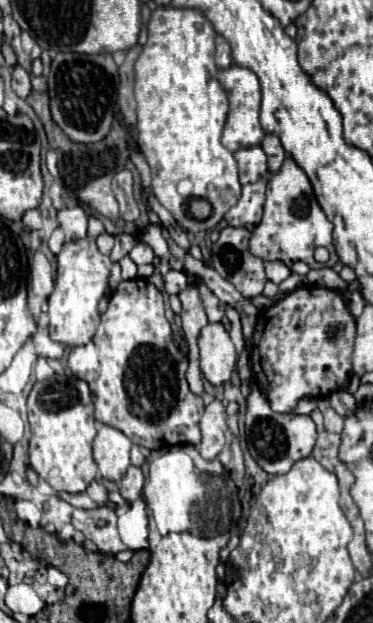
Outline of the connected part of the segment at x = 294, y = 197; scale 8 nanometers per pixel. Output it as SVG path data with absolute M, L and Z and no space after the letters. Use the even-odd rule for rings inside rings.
M286 157L282 169L270 177L266 189L266 203L264 203L264 217L260 225L252 231L250 237L250 251L252 255L260 257L262 261L282 261L294 263L304 261L310 268L333 267L338 261L336 251L332 247L332 223L326 219L324 211L320 209L312 185L306 173ZM318 247L326 247L330 251L330 261L325 264L316 263L314 251Z

